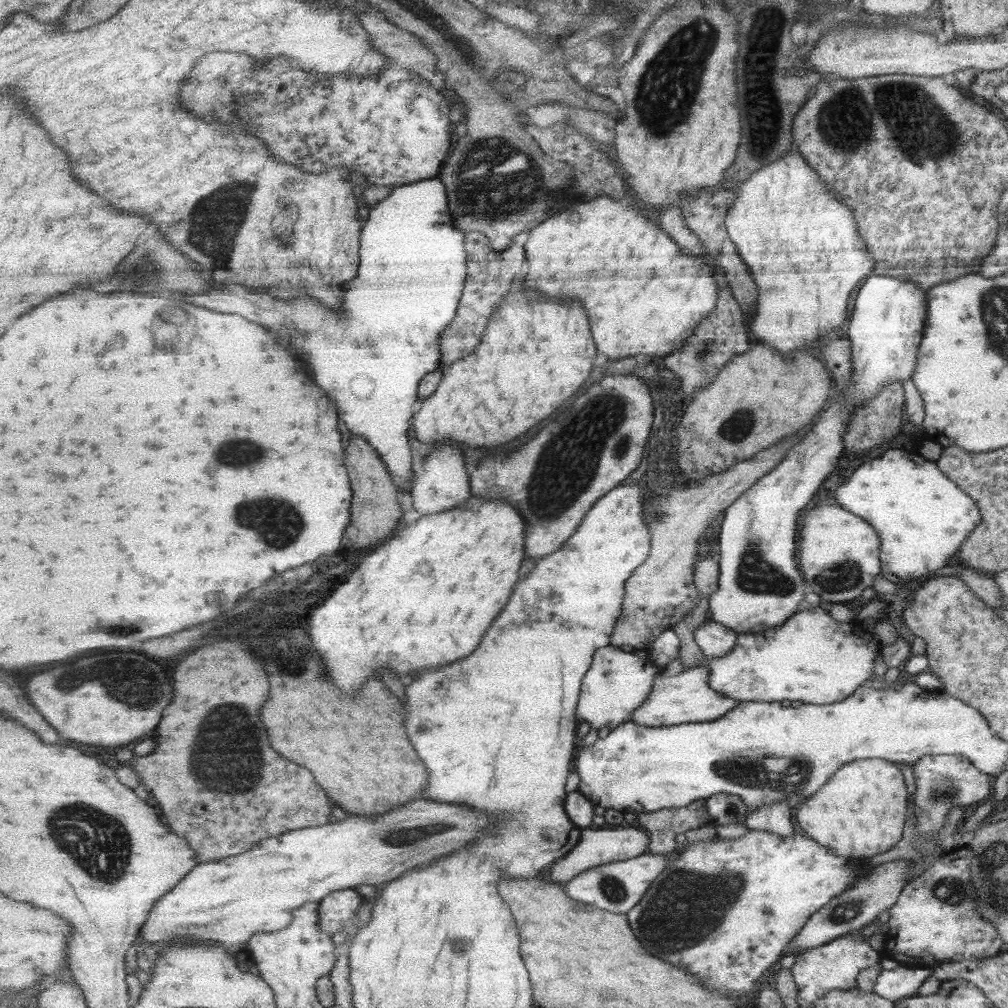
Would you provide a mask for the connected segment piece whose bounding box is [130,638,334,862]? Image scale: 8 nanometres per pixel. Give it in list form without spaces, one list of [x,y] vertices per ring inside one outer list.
[[[229,638],[201,648],[195,656],[191,654],[177,666],[173,686],[173,704],[163,712],[163,722],[153,736],[157,743],[155,754],[135,756],[130,766],[161,804],[166,825],[175,830],[175,834],[183,834],[191,848],[199,852],[201,862],[243,854],[263,838],[334,822],[331,802],[325,790],[315,782],[311,770],[297,766],[271,748],[267,728],[261,720],[261,708],[269,698],[271,684],[261,658],[257,658],[243,640]]]

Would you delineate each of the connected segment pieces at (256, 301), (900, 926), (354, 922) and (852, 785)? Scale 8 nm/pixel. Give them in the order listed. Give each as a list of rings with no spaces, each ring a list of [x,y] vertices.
[[[437,176],[435,178],[429,178],[427,180],[418,180],[417,182],[410,182],[409,184],[395,188],[395,190],[385,200],[378,202],[375,206],[371,207],[368,218],[362,225],[362,236],[360,246],[360,270],[351,284],[347,284],[343,287],[344,292],[344,306],[340,310],[332,310],[328,308],[318,300],[318,298],[312,298],[308,294],[294,298],[294,300],[283,300],[277,298],[272,294],[267,293],[255,293],[253,289],[249,289],[247,286],[242,286],[237,283],[231,283],[224,286],[215,286],[213,290],[204,292],[199,295],[187,295],[184,300],[187,302],[193,302],[197,306],[207,306],[209,310],[223,310],[225,314],[243,314],[245,318],[251,318],[251,322],[259,322],[261,326],[269,326],[273,330],[279,330],[279,332],[285,332],[287,336],[287,342],[285,344],[293,344],[299,352],[305,352],[309,356],[309,366],[303,366],[307,370],[313,370],[315,372],[315,380],[327,390],[327,396],[331,396],[338,406],[338,415],[345,422],[348,430],[352,434],[360,434],[363,438],[367,439],[373,446],[379,456],[383,459],[383,462],[387,465],[389,472],[392,474],[392,478],[395,480],[401,490],[411,494],[412,487],[414,486],[414,472],[413,454],[409,451],[409,422],[414,420],[415,402],[422,399],[418,395],[418,386],[420,382],[425,378],[426,374],[437,370],[439,366],[442,366],[441,360],[441,347],[440,340],[442,332],[451,326],[456,317],[455,310],[458,308],[457,302],[460,302],[461,297],[466,286],[466,278],[468,272],[468,261],[465,248],[465,235],[466,232],[461,230],[455,230],[453,226],[453,218],[449,214],[449,198],[447,198],[446,186],[443,181]]]
[[[959,846],[942,853],[931,866],[923,870],[917,878],[908,880],[901,889],[897,900],[888,909],[888,931],[884,934],[883,946],[887,954],[897,962],[906,964],[926,964],[932,966],[953,960],[977,960],[995,956],[1002,948],[993,923],[987,922],[976,910],[976,891],[969,884],[970,858],[974,851],[968,846]]]
[[[355,889],[329,894],[319,903],[320,929],[328,932],[330,936],[335,936],[339,932],[344,932],[348,936],[348,931],[356,930],[360,926],[357,912],[366,900],[367,898]]]
[[[857,759],[835,770],[835,774],[819,790],[806,798],[797,807],[795,818],[799,828],[806,836],[826,846],[837,856],[847,858],[865,858],[887,852],[891,846],[901,840],[903,824],[906,821],[907,793],[905,784],[897,766],[881,759]]]

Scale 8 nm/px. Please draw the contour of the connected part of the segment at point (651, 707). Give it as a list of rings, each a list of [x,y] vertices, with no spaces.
[[[703,666],[685,669],[671,677],[658,674],[650,697],[634,712],[631,721],[643,726],[673,726],[690,722],[714,721],[730,712],[737,700],[720,696],[708,685],[708,676],[710,672]]]

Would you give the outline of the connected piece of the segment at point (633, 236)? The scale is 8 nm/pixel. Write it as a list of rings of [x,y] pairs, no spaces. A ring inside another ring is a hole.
[[[611,196],[571,204],[565,211],[533,227],[526,249],[529,270],[523,278],[525,287],[535,288],[549,298],[583,302],[591,318],[595,344],[611,360],[635,354],[666,357],[682,349],[684,342],[695,336],[701,317],[713,310],[723,284],[720,271],[709,265],[705,257],[686,254],[660,224],[640,213],[637,205],[622,204]]]

